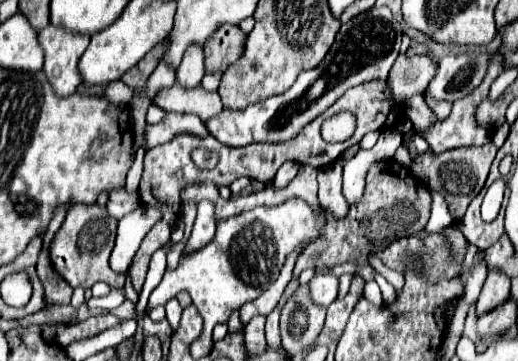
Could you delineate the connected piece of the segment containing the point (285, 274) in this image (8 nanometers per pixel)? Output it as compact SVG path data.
M301 244L297 250L293 250L293 252L287 256L285 266L281 268L279 278L269 286L269 290L265 290L265 294L261 294L261 298L257 298L257 300L253 300L253 302L247 302L245 306L239 308L239 318L241 318L241 324L243 324L243 326L247 326L247 322L249 322L253 316L257 316L257 314L267 316L267 314L277 306L283 290L287 288L287 284L289 284L291 278L293 278L293 268L295 268L295 262L297 262L299 254L303 252L303 248L305 248L305 244Z

